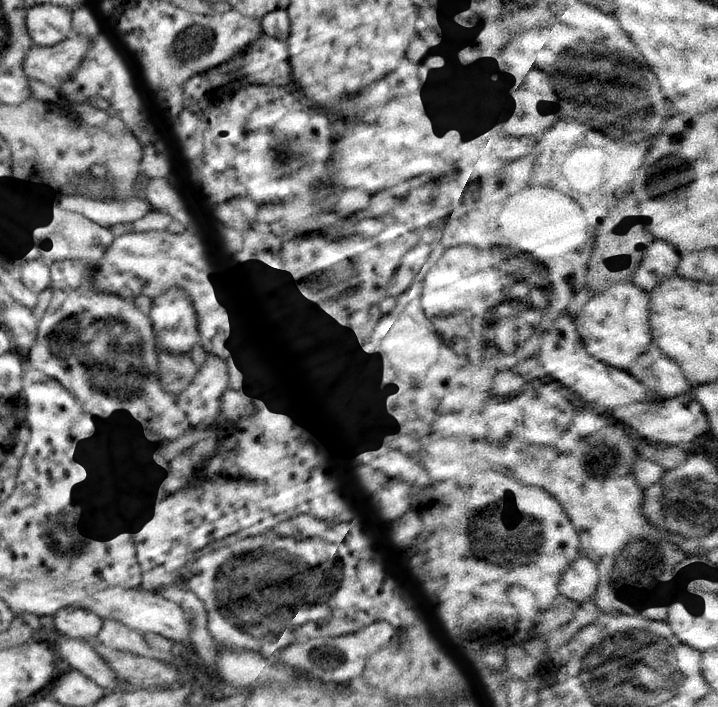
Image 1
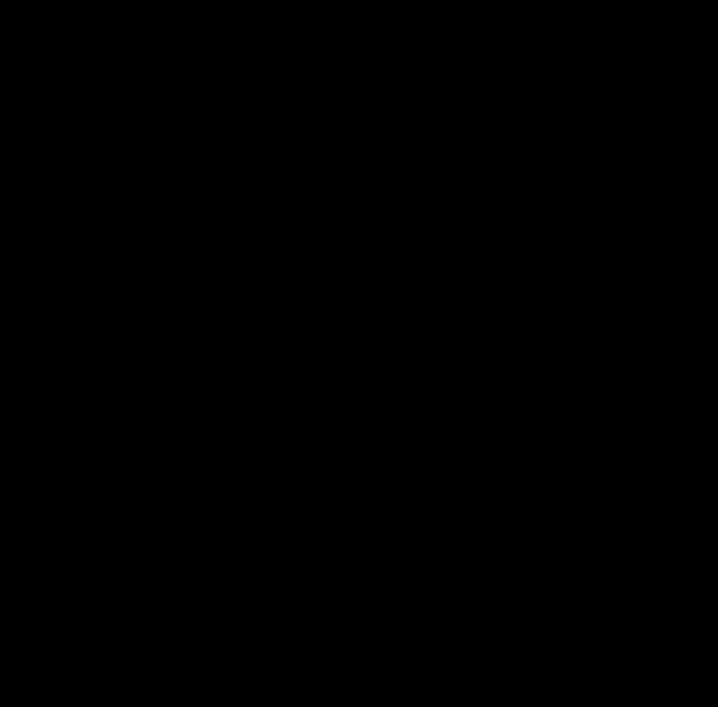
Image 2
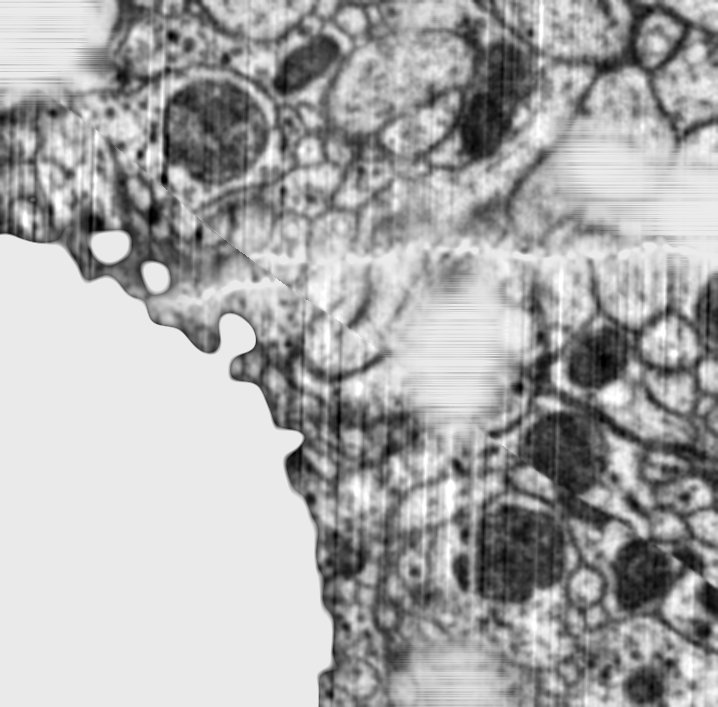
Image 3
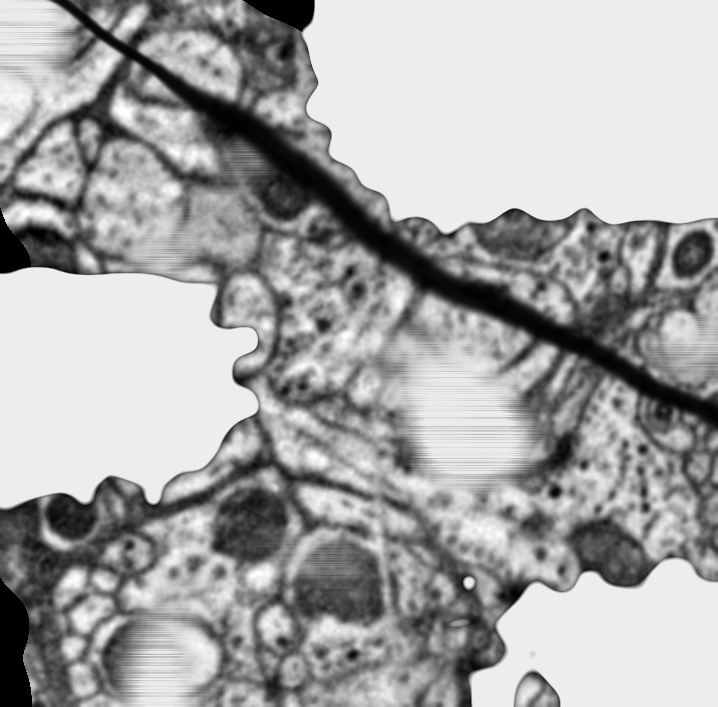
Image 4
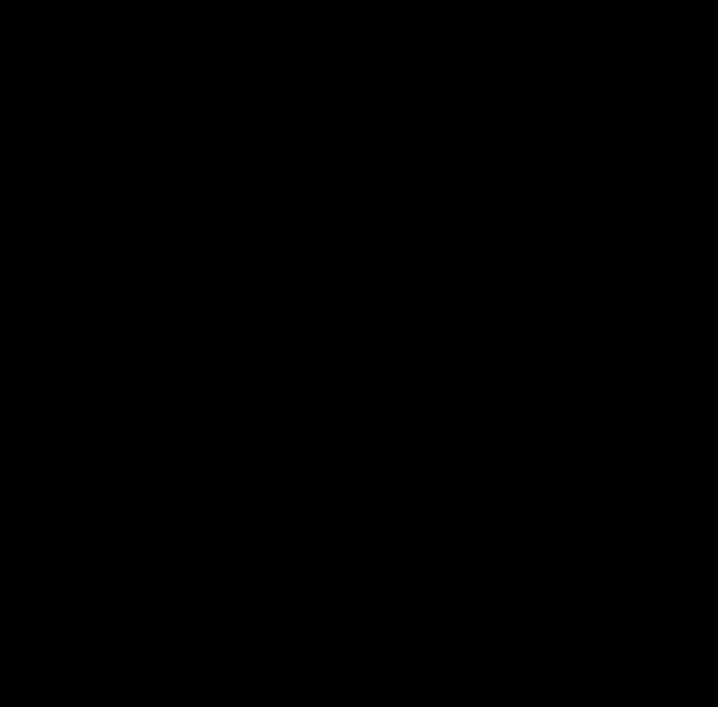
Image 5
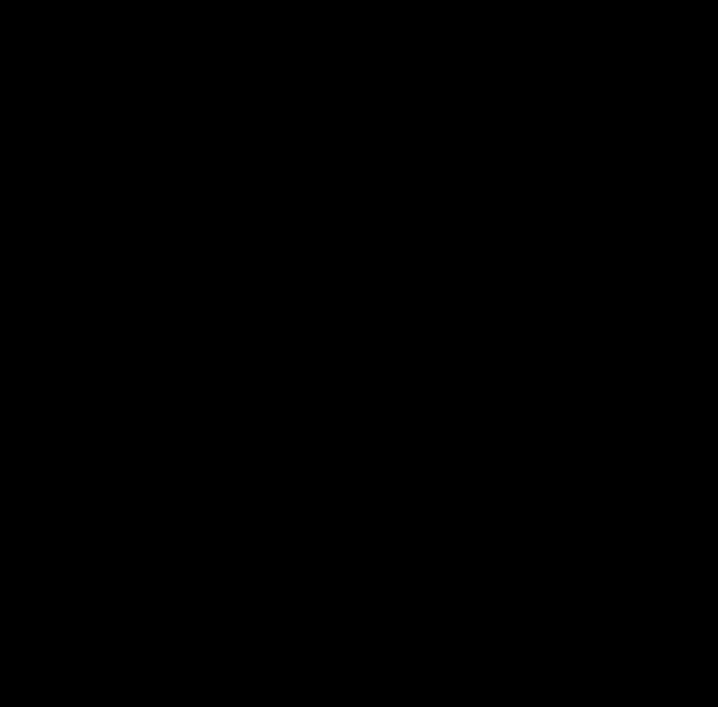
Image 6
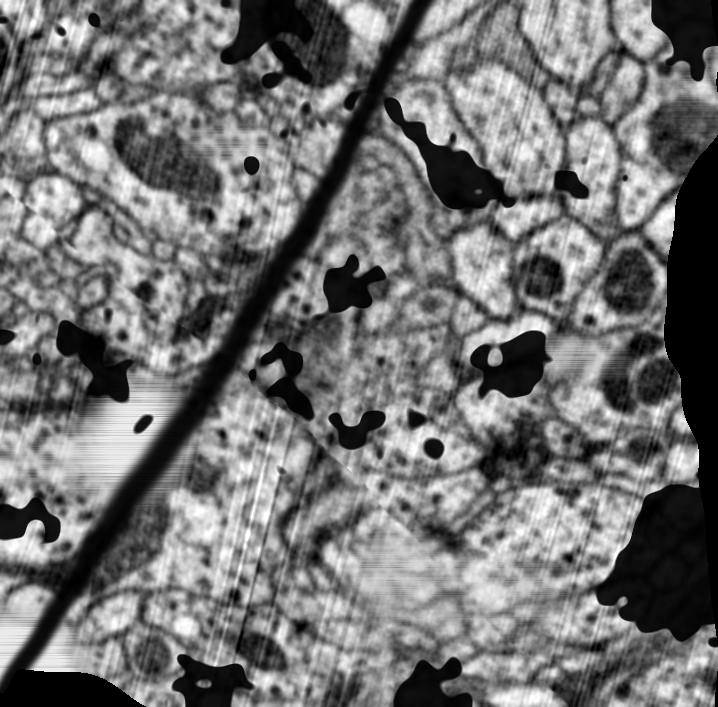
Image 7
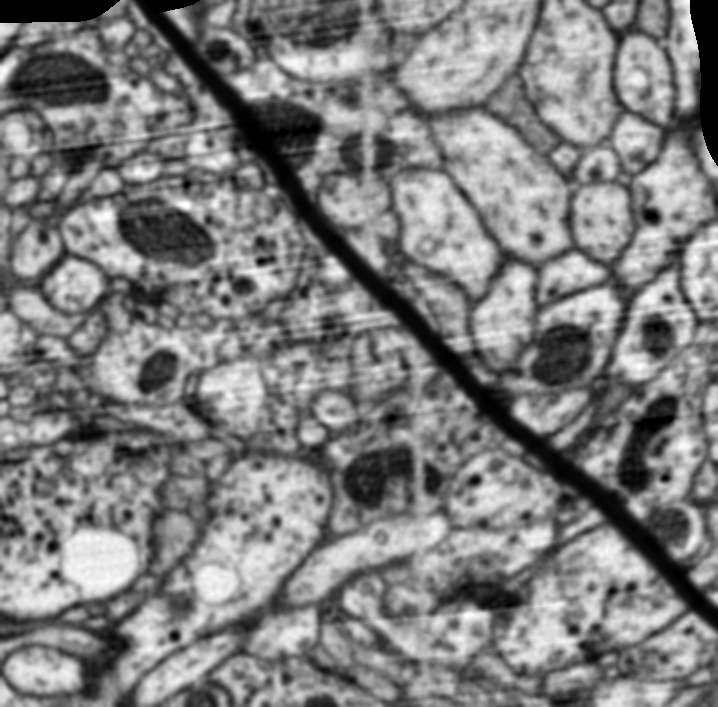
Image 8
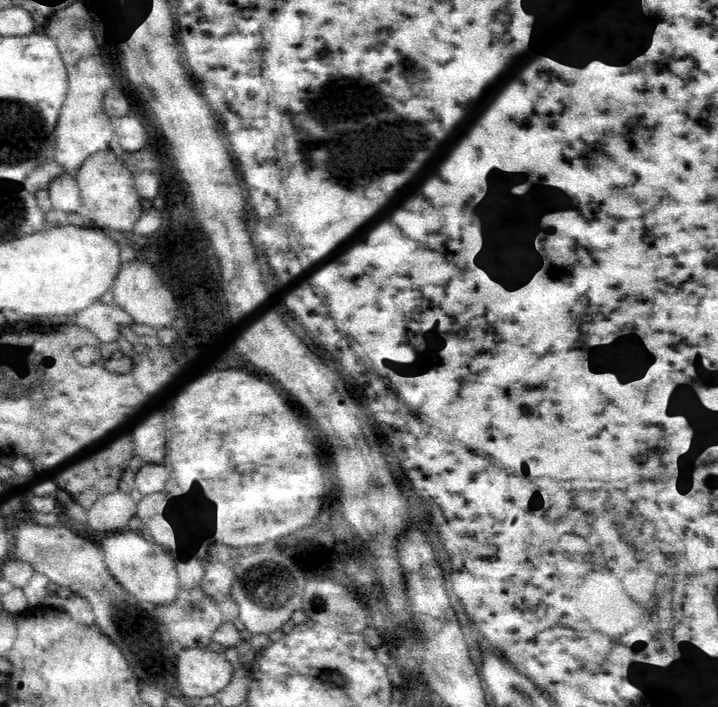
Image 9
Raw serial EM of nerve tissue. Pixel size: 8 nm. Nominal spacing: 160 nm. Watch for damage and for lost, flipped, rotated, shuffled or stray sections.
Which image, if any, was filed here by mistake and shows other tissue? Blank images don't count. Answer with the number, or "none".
9

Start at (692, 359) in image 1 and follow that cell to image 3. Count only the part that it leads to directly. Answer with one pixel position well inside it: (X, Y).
(635, 273)

